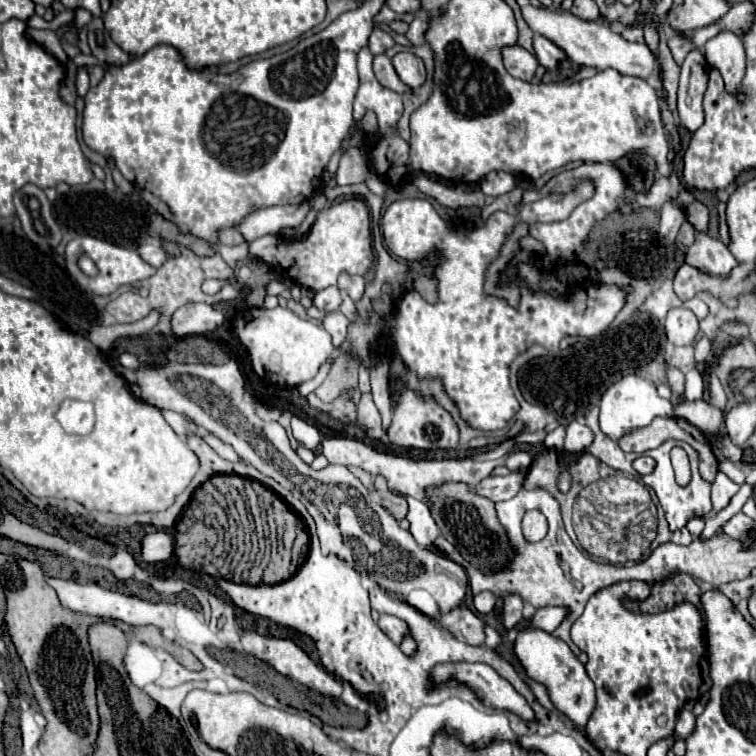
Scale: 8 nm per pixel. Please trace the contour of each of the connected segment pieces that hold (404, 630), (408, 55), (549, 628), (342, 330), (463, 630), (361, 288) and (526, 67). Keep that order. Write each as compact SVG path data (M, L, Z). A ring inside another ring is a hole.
M381 614L379 618L379 628L395 642L395 644L401 644L405 636L411 636L411 630L407 626L407 622L403 622L401 618L395 618L395 616L389 616L389 614Z
M399 52L391 62L393 62L399 78L405 84L409 84L411 88L423 86L427 72L425 72L425 64L419 56L415 56L413 52Z
M545 606L545 608L537 608L531 624L537 628L543 628L545 632L553 632L569 614L567 606Z
M329 312L323 320L323 328L331 334L333 338L333 346L339 348L345 338L347 338L347 328L349 328L349 320L341 314L341 312Z
M455 608L455 612L449 612L447 616L435 618L443 628L453 632L457 638L465 638L467 644L477 646L485 642L485 620L471 612L469 608Z
M341 276L339 288L345 290L353 300L361 300L365 294L365 280L361 276Z
M519 44L513 46L505 46L501 48L501 56L503 56L503 66L505 70L519 80L533 80L535 76L535 68L537 68L537 60L535 56L531 56L525 48L521 48Z

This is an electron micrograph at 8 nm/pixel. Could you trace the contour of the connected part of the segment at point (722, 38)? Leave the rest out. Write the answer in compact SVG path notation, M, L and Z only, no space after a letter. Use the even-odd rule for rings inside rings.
M721 32L707 40L703 52L707 64L723 76L725 90L733 94L737 102L743 102L745 96L741 92L741 80L745 76L745 50L741 38L731 32Z

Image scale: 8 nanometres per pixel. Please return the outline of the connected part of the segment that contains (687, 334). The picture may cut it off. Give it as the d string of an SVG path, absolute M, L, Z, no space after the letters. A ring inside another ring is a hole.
M673 308L665 320L667 340L675 346L689 346L699 334L699 320L691 310Z

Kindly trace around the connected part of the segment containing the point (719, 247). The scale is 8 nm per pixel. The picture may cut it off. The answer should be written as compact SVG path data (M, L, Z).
M707 234L695 236L691 254L685 254L685 262L693 268L705 268L705 272L717 278L727 278L731 274L731 268L739 264L723 242Z

